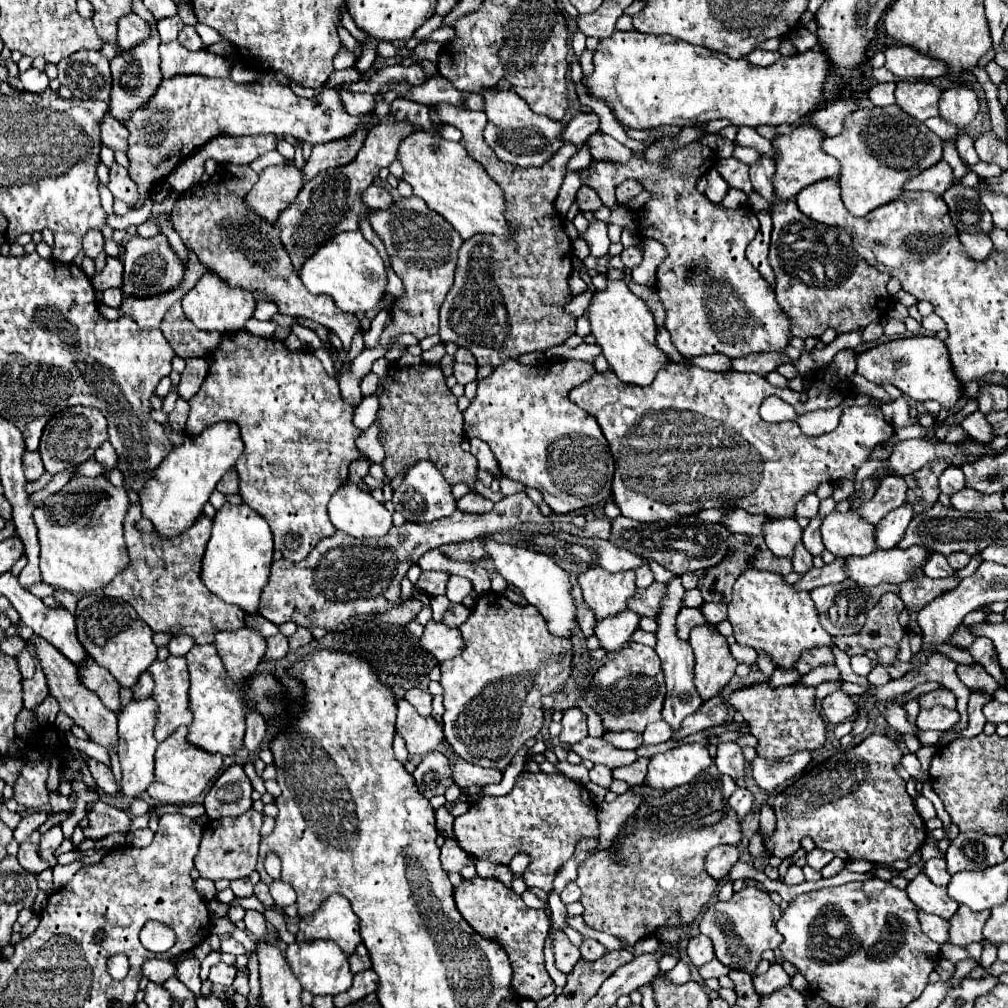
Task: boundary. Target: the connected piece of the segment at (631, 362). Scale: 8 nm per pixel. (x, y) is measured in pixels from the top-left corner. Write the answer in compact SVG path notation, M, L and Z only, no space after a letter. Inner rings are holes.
M609 281L605 291L593 295L587 311L591 321L591 333L603 347L603 357L607 359L615 375L627 385L647 387L653 383L655 375L671 363L667 353L663 353L655 343L657 325L651 309L643 299L629 291L625 281Z

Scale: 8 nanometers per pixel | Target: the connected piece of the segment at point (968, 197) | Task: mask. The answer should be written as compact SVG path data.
M957 181L943 195L949 205L951 221L955 223L959 233L985 233L991 235L993 221L991 213L981 205L979 193L973 187L961 187Z

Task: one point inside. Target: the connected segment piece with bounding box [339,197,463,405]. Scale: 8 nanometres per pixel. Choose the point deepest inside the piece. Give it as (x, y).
(422, 246)

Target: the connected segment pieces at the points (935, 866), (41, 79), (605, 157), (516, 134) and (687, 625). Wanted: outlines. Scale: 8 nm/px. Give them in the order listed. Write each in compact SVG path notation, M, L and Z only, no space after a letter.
M933 857L925 863L925 875L935 883L935 885L947 885L951 875L945 869L945 859L943 857Z
M31 67L29 71L21 73L19 87L31 93L43 93L49 87L49 77L43 71L37 71L35 67Z
M595 133L593 137L589 137L587 145L591 147L591 155L597 161L611 161L611 163L629 163L633 159L633 151L627 149L625 145L621 145L617 139L603 135L603 133Z
M485 89L485 93L481 95L485 97L485 115L489 119L485 127L485 141L489 141L489 147L495 149L501 161L519 167L537 167L547 157L553 157L565 145L565 141L561 139L565 123L533 113L529 105L521 97L517 97L517 93Z
M683 607L677 615L677 637L681 639L689 639L689 631L697 625L703 625L705 617L699 609L691 609L691 607Z

